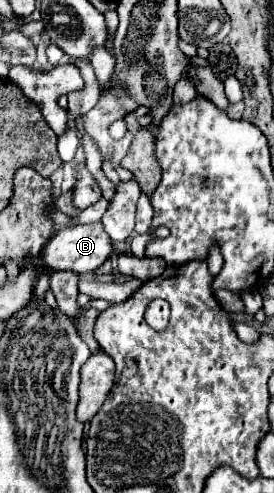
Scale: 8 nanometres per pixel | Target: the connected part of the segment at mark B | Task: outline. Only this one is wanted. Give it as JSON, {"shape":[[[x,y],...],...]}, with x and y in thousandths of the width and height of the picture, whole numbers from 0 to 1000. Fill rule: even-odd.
{"shape":[[[372,452],[336,456],[270,456],[226,465],[219,473],[190,477],[153,509],[153,529],[175,546],[226,546],[226,550],[277,550],[277,554],[336,554],[350,550],[416,509],[409,485],[387,477]]]}

